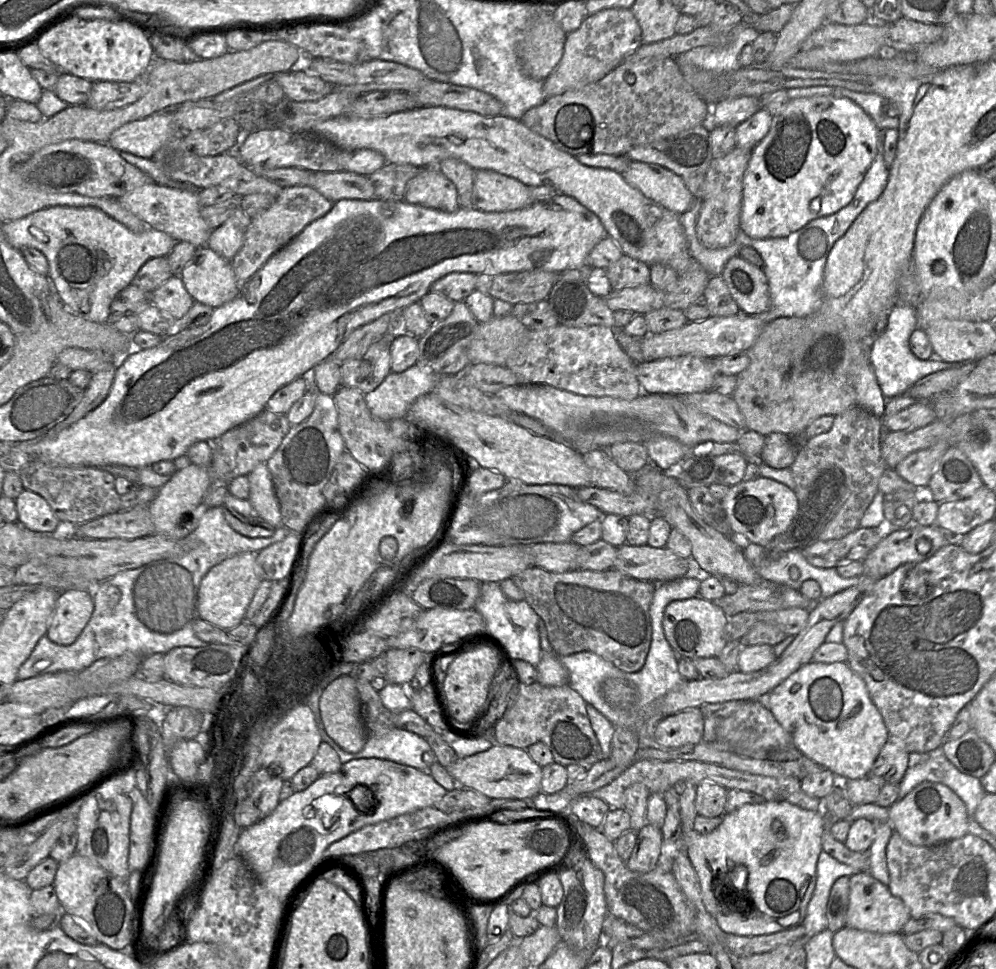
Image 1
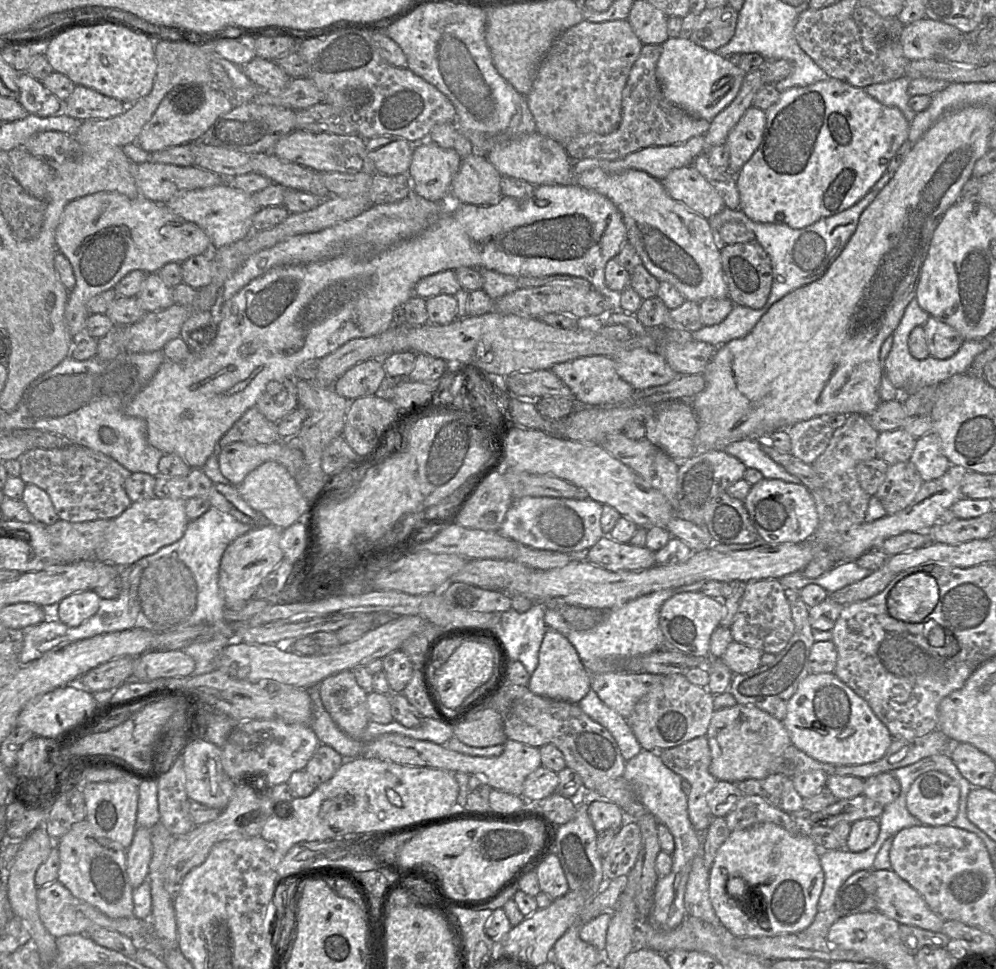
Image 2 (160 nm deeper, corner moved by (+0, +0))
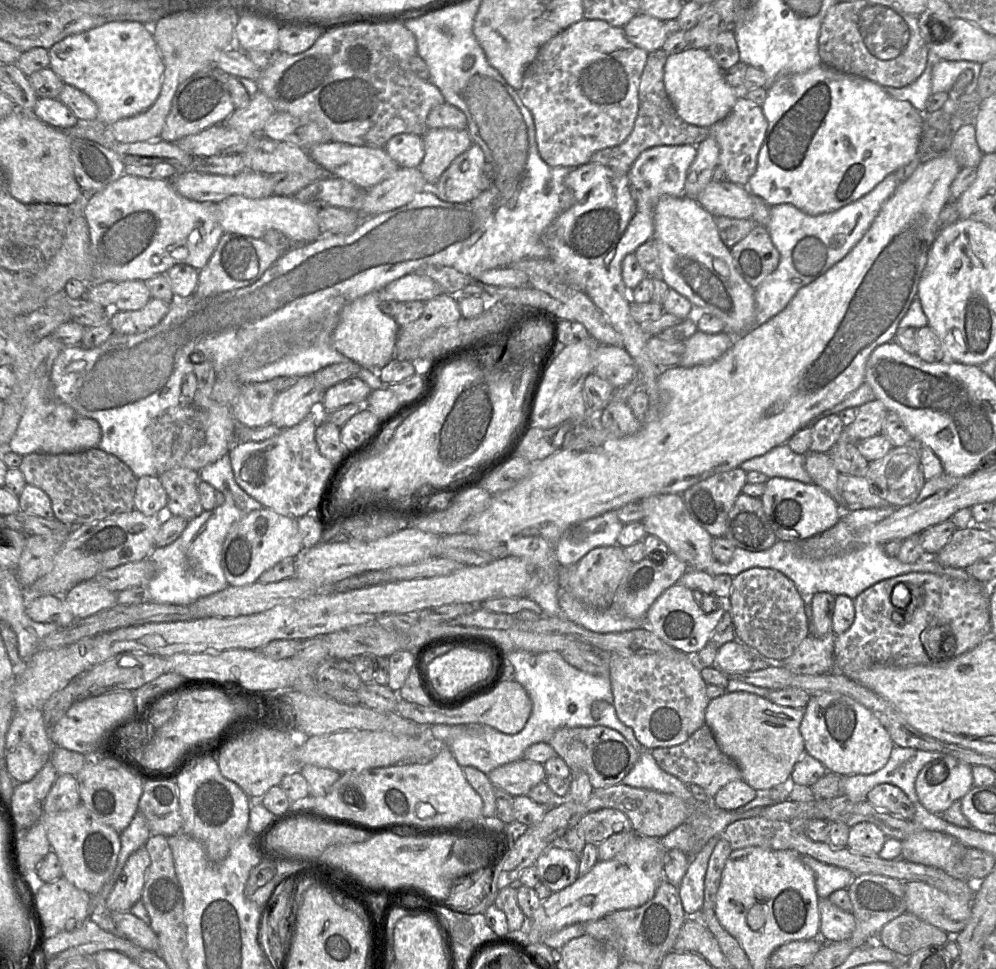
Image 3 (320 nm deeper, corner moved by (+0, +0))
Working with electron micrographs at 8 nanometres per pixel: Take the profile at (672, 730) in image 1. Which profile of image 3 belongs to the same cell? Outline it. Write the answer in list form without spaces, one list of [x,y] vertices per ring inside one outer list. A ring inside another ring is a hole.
[[[672,649],[666,655],[609,655],[609,669],[614,706],[619,719],[630,727],[637,741],[644,749],[672,747],[685,742],[696,730],[705,724],[705,712],[710,702],[706,693],[706,682],[686,653]]]

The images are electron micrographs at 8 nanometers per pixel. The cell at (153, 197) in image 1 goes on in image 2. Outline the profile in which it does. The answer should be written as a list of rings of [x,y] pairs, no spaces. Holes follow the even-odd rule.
[[[228,184],[185,191],[168,201],[166,206],[184,220],[199,226],[210,238],[212,250],[246,238],[252,232],[252,217],[259,209],[250,194]]]

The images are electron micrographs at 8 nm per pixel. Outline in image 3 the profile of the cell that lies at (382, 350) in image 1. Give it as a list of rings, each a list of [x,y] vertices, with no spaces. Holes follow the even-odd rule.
[[[351,377],[324,391],[320,413],[330,412],[351,403],[365,403],[371,388],[360,378]]]

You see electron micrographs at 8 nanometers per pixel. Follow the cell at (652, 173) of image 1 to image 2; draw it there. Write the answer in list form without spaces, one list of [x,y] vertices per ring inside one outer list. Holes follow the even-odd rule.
[[[693,166],[673,169],[661,182],[674,200],[706,219],[726,207],[718,191]]]

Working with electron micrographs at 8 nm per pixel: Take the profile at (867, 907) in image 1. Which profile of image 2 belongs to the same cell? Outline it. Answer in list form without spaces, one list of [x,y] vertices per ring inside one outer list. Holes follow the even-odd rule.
[[[892,869],[872,870],[876,911],[899,924],[941,932],[944,920],[934,913],[921,894]]]

